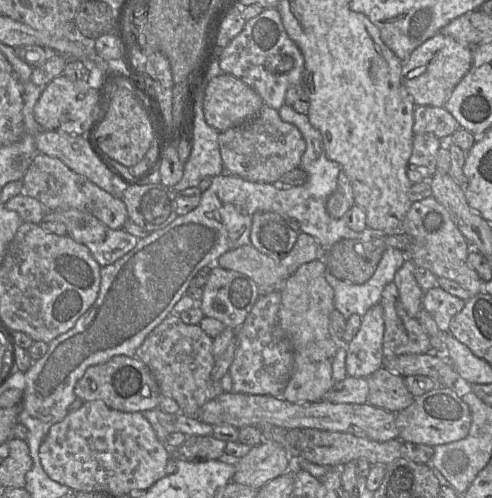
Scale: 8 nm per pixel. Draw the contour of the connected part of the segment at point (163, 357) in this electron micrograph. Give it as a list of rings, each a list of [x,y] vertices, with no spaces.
[[[168,315],[145,338],[136,350],[141,360],[155,377],[160,393],[173,398],[179,405],[179,412],[195,418],[198,410],[208,401],[223,393],[220,381],[212,379],[215,357],[212,354],[213,338],[199,325],[185,324],[179,315]]]

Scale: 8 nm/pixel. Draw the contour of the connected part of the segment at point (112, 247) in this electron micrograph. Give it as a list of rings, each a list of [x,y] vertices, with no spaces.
[[[75,208],[62,209],[59,211],[64,218],[67,227],[67,235],[78,243],[88,247],[93,258],[103,267],[116,262],[118,259],[133,250],[139,239],[124,229],[113,230],[95,216],[88,212]]]

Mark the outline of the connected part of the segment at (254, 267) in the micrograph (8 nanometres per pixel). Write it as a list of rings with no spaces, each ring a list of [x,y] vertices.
[[[243,245],[228,251],[217,261],[220,267],[243,273],[251,278],[258,285],[260,296],[280,291],[292,275],[280,264],[280,260],[263,254],[253,245]]]

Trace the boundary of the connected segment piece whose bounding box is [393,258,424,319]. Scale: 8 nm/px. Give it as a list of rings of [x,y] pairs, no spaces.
[[[407,258],[404,264],[396,272],[393,282],[398,288],[402,306],[407,314],[417,319],[418,312],[423,308],[422,299],[424,291],[416,280],[416,267],[417,266]]]

